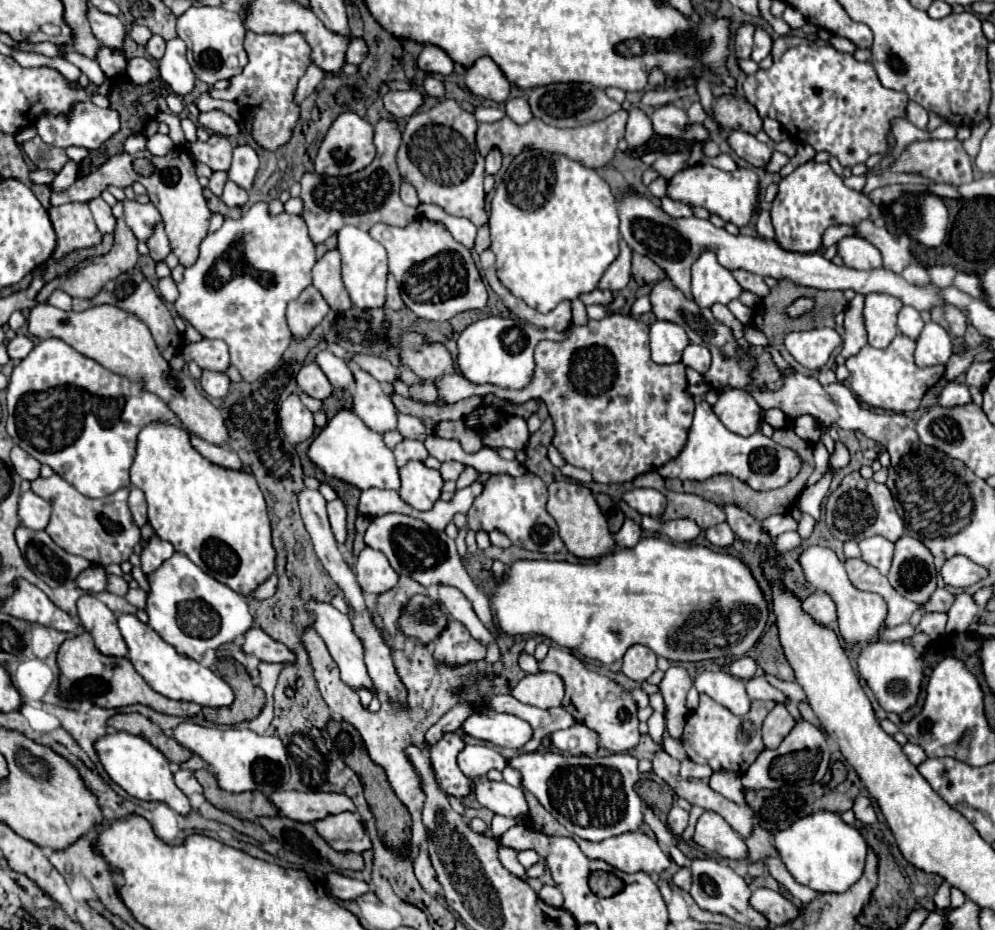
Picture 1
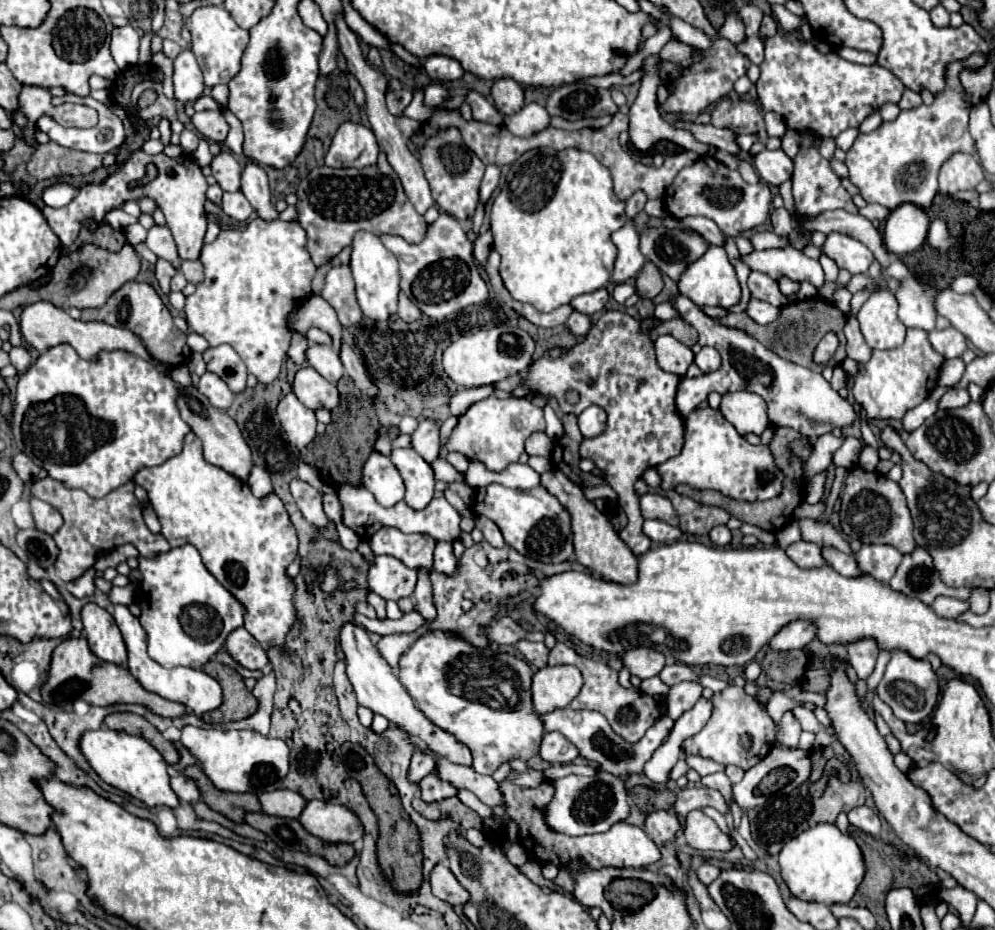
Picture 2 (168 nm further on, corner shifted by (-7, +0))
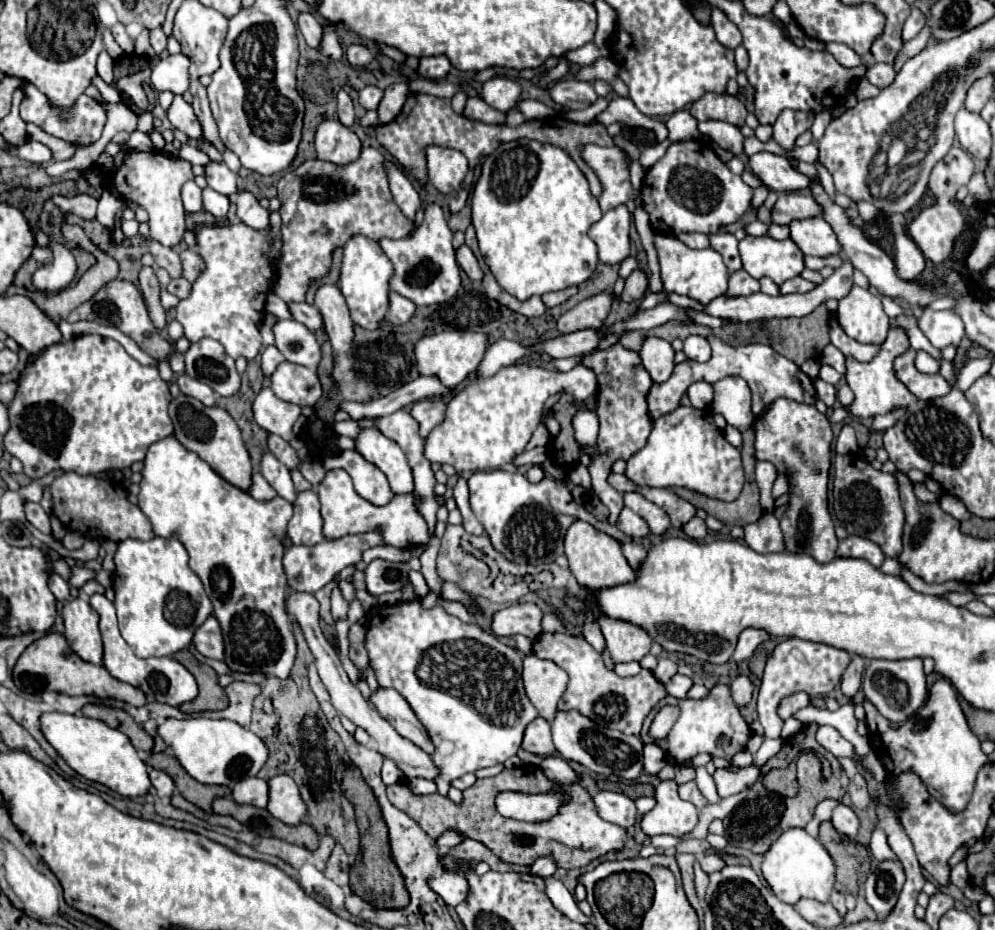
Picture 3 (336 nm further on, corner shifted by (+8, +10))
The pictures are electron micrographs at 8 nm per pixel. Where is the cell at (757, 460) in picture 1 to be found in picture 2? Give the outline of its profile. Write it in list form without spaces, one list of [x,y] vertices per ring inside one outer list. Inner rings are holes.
[[[697,408],[685,418],[685,444],[679,456],[659,464],[661,488],[673,490],[677,484],[687,484],[695,490],[717,490],[723,496],[757,502],[769,500],[781,492],[783,472],[775,466],[767,446],[749,444],[719,410]]]

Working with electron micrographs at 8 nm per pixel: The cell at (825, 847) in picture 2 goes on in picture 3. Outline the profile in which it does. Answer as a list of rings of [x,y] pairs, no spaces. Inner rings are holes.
[[[790,828],[782,832],[778,840],[766,850],[762,874],[774,894],[786,904],[796,904],[800,898],[828,902],[836,882],[836,864],[818,838],[810,836],[804,828]]]

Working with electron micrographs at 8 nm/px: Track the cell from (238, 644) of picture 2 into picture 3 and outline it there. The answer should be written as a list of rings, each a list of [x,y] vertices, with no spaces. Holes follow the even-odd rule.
[[[210,616],[198,630],[194,636],[194,646],[198,648],[200,654],[208,656],[208,658],[216,658],[216,660],[224,660],[224,636],[222,636],[222,628],[220,622]]]

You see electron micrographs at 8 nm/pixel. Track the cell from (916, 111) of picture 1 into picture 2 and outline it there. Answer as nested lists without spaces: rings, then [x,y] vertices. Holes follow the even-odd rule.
[[[905,88],[903,90],[903,98],[899,100],[899,108],[903,108],[903,110],[909,110],[909,108],[915,108],[915,106],[919,106],[923,100],[921,100],[921,96],[917,94],[917,92],[913,92],[913,90],[909,90],[909,88]]]

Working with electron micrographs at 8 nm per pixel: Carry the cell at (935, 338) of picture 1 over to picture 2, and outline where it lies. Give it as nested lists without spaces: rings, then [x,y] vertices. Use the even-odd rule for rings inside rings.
[[[949,326],[945,330],[931,330],[929,340],[931,340],[933,348],[939,354],[943,354],[945,358],[959,358],[963,354],[963,350],[967,350],[967,338],[953,326]]]

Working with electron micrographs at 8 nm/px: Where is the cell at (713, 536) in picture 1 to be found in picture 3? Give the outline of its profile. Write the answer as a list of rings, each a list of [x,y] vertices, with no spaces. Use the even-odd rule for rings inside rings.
[[[692,518],[692,520],[684,526],[684,532],[686,532],[690,538],[694,538],[694,540],[702,540],[702,538],[708,534],[708,528],[706,528],[706,524],[704,524],[702,518]]]

